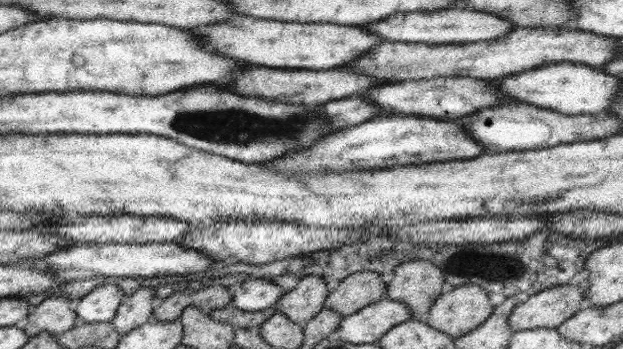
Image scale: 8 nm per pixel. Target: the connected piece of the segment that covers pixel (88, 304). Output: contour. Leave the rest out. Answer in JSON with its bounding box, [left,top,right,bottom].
[73,285,125,322]

